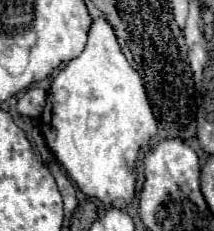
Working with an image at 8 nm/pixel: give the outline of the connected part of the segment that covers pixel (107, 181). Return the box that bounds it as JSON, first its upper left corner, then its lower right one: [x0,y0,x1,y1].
[38,16,156,204]

